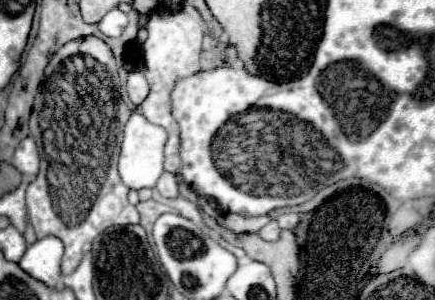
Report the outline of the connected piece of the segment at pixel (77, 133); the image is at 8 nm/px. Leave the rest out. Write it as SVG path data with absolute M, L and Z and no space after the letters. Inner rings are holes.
M83 36L79 40L67 42L59 48L51 62L45 68L45 78L39 86L35 96L31 120L29 120L29 134L35 138L39 156L41 156L41 170L37 178L27 186L27 208L29 218L35 228L37 238L53 234L63 240L65 256L61 270L63 274L73 272L81 262L85 248L109 226L117 224L139 224L139 212L127 200L129 188L121 182L117 174L117 158L119 158L119 144L121 144L121 130L123 124L129 120L131 110L121 100L119 94L119 74L117 64L113 58L111 48L97 36Z

